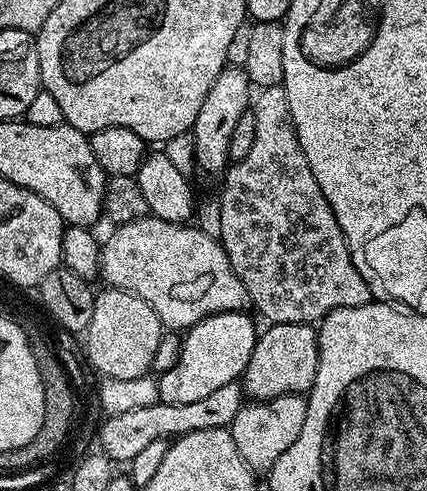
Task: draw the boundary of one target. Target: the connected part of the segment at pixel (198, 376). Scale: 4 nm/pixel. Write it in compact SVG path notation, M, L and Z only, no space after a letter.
M223 311L190 327L181 340L179 360L157 380L161 403L184 405L208 397L219 386L233 383L243 376L256 344L258 327L244 311Z

